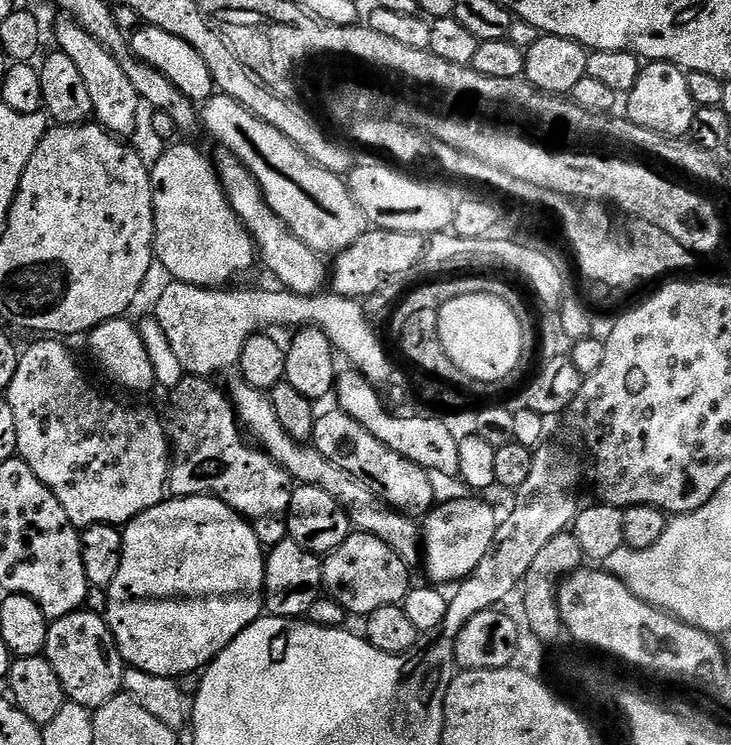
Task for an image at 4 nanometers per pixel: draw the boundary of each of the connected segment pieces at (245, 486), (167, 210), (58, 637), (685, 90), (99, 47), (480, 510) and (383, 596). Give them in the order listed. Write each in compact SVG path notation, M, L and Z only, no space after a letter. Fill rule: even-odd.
M185 375L183 379L173 386L172 393L168 396L168 416L166 412L170 441L171 491L177 497L213 496L226 502L226 506L233 508L251 524L261 544L270 550L278 542L288 539L288 511L294 487L292 475L281 464L274 462L274 458L249 443L242 431L236 406L225 389L223 392L218 385L211 384L213 381L206 376Z
M176 142L165 152L168 153L150 168L156 227L155 259L159 267L161 264L172 275L169 277L173 281L181 284L193 284L199 288L227 285L224 284L227 280L257 263L257 253L236 252L236 215L224 197L213 161L207 160L192 144ZM219 220L228 224L224 232L212 232L212 224Z
M81 610L51 621L43 655L54 666L65 697L78 706L95 710L122 692L126 665L103 616Z
M654 60L645 63L638 74L638 82L634 82L634 90L630 90L626 94L626 100L628 100L627 119L633 120L637 126L646 126L646 130L658 130L658 134L667 136L687 137L692 131L694 114L698 105L690 94L688 77L684 69L679 68L670 60Z
M62 18L56 24L56 44L55 47L59 51L64 52L70 58L70 62L74 62L74 66L78 66L82 78L86 82L86 90L90 90L90 102L95 119L103 125L113 136L128 138L128 135L136 128L136 123L140 120L140 108L142 109L142 101L138 90L134 90L134 82L130 82L130 78L126 76L126 70L120 65L120 60L102 43L101 40L93 33L88 32L79 21L73 18Z
M472 498L476 500L448 500L437 503L432 511L427 513L422 520L422 568L428 571L428 576L433 585L449 586L464 580L486 558L490 546L494 542L494 534L498 523L498 515L484 498Z
M353 531L352 535L346 538L346 542L338 546L338 550L329 552L323 557L322 563L327 595L339 602L353 617L366 618L374 610L382 610L382 606L403 605L410 587L410 581L408 581L410 570L406 562L402 562L402 558L398 558L398 554L394 554L394 550L386 546L386 542L382 542L382 538L374 538L374 534Z

